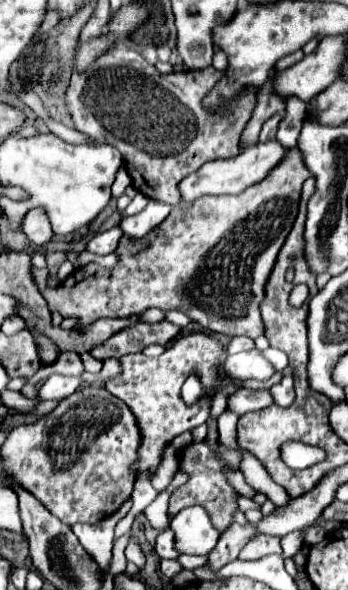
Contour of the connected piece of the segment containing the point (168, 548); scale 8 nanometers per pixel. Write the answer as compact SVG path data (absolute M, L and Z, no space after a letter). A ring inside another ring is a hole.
M168 528L164 532L158 534L156 538L156 554L160 558L170 558L170 560L176 560L180 556L180 552L176 550L176 544L174 544L174 532Z

